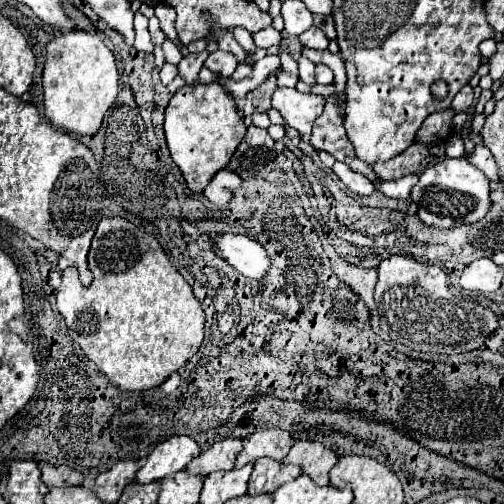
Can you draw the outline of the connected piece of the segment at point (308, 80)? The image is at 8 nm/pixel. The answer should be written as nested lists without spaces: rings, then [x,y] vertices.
[[[302,58],[302,60],[298,62],[298,66],[300,66],[300,78],[302,78],[302,82],[312,88],[312,86],[316,84],[316,80],[314,80],[314,64],[308,62],[306,58]]]

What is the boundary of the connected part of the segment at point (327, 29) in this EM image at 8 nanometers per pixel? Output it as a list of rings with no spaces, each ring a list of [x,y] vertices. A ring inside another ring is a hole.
[[[314,16],[314,26],[320,28],[330,40],[336,38],[336,28],[334,28],[332,16]]]

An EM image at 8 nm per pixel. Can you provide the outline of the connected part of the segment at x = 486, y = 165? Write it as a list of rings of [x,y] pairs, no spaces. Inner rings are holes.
[[[476,146],[474,148],[474,152],[466,152],[464,154],[468,160],[470,160],[470,164],[472,166],[476,166],[476,168],[480,168],[490,180],[498,180],[498,172],[496,172],[496,164],[494,164],[494,158],[492,158],[492,154],[490,154],[490,150],[486,150],[486,146]]]

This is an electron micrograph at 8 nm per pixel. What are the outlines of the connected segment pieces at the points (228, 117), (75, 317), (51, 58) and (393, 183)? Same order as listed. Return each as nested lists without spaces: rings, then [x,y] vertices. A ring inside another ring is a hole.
[[[214,82],[180,88],[170,98],[164,118],[164,134],[170,156],[180,168],[188,190],[200,194],[214,178],[214,174],[228,166],[232,154],[242,142],[242,134],[246,134],[246,126],[242,112],[236,110],[230,94],[226,94],[226,90]]]
[[[124,218],[100,220],[88,262],[94,282],[88,288],[68,284],[64,270],[62,286],[56,294],[58,310],[66,320],[70,336],[80,342],[94,332],[88,338],[94,344],[88,348],[94,350],[86,354],[94,358],[94,364],[114,386],[128,392],[160,386],[198,352],[204,340],[202,304],[194,298],[190,284],[170,264],[158,240]],[[114,326],[120,326],[118,334]]]
[[[70,30],[52,38],[46,44],[46,64],[42,74],[46,118],[66,132],[96,134],[106,110],[116,100],[118,78],[114,54],[96,34]]]
[[[416,174],[398,178],[398,180],[382,180],[382,178],[372,180],[372,184],[374,184],[376,190],[380,190],[384,196],[398,198],[398,200],[408,200],[410,198],[410,190],[412,190],[412,186],[416,182],[418,182],[418,176]]]

